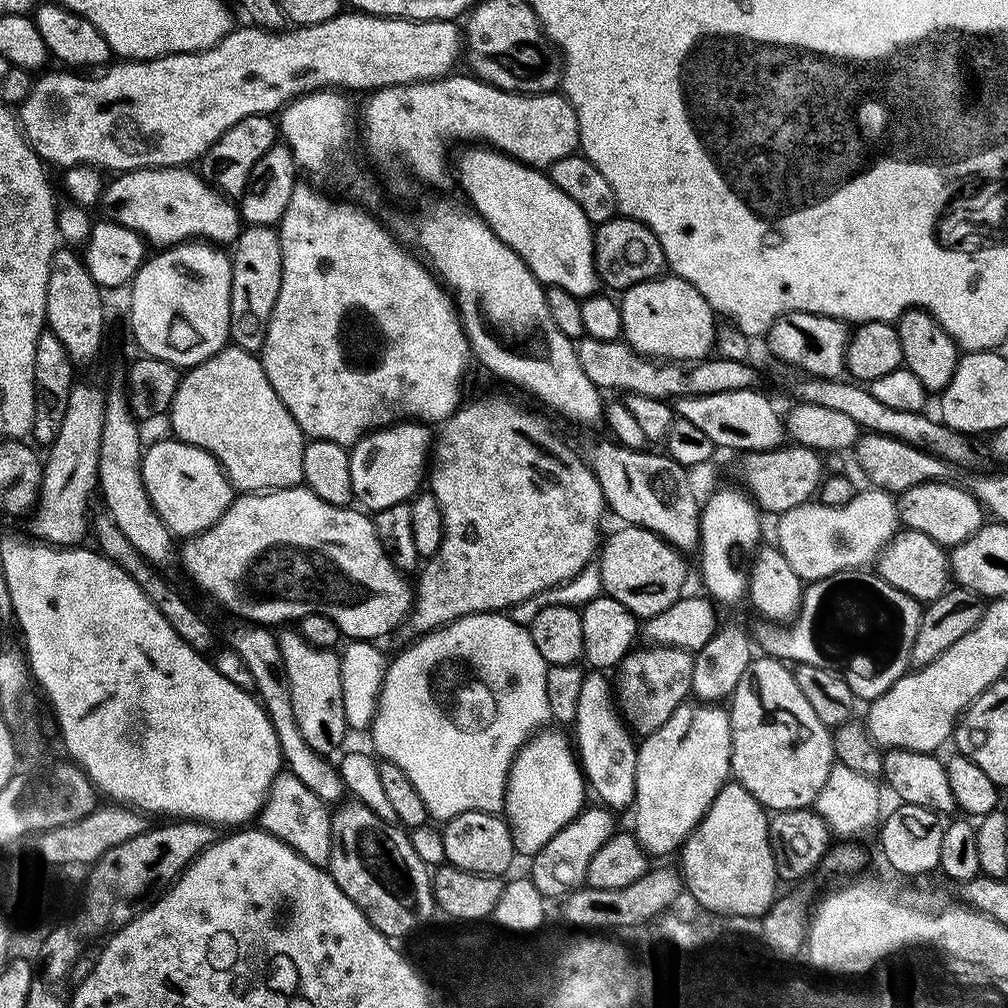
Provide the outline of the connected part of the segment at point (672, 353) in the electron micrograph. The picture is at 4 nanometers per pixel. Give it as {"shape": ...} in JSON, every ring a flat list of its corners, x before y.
{"shape":[[675,274,660,276,625,289,621,296,623,339,637,354,645,358,704,358,713,351,718,335,716,313,685,279]]}

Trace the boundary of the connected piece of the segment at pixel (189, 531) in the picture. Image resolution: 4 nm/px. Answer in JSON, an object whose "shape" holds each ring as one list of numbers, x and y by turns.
{"shape":[[169,438,143,449,140,473,144,489,162,522,176,538,191,538,214,526,226,514,234,489,224,468,206,450]]}

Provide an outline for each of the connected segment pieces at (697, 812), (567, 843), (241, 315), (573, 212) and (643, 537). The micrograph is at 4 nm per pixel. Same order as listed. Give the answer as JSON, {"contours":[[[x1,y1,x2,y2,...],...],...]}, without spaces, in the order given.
{"contours":[[[685,702,637,747,634,835,649,857,675,853,695,830,714,798,729,783,732,727,728,708,716,702]],[[597,807,583,809,531,857,528,878,534,882,534,886,538,887,538,892,546,900,558,900,566,893,575,891,587,879,590,859,615,835,613,813,609,809]],[[245,227,231,245,230,259,232,281,228,334,235,347,256,354,266,342,266,330,278,302,278,290,282,290,282,246,277,229]],[[468,146,464,153,460,156,460,161,455,161,454,176,460,179,460,188,464,191,464,196,469,200,471,211,483,220,488,229,494,235,506,242,506,246,510,246,510,250,514,250,514,254,518,254,518,258,522,258,522,262,526,262,526,266,534,274,534,278,540,281,541,284,548,288,561,288,566,290,572,296,577,298,589,298,597,295,598,292,598,277,596,275,596,259,592,253,592,245,594,243,594,226,586,218,586,214,582,214,582,210,575,202,570,199,566,194,562,194,562,190,558,190,558,186,554,186,554,182,547,174,539,168,529,168,527,164,522,163,520,160,515,160,513,156,508,156,505,152,498,152,495,148,487,146]],[[620,526,612,537,603,541,598,552,598,567,600,569,600,586,605,597,616,599,637,618,647,618,662,614,674,606,685,595,684,579,688,576,688,568,684,565,685,557,671,544,661,540,655,532,645,528]]]}

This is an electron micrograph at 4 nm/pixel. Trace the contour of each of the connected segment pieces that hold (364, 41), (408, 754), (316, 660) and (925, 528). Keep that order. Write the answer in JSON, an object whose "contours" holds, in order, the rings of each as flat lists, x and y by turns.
{"contours":[[[355,10,341,11,340,15,330,18,321,24,306,24,303,26,292,26,287,30,269,30,255,26,233,27,220,41,201,52,173,52,166,56,157,56,154,60,130,60,127,62,116,62,105,67,103,71,93,80,87,80,87,75,77,74,72,70,60,70,64,72,52,72,49,76,38,79,31,85,28,96,18,108,18,123,28,140,28,144,36,152,37,156,44,161,45,165,57,164,60,170,73,168,75,164,91,164,92,167,101,170,109,168,112,174,122,172,133,172,139,168,179,168,191,165,199,161,234,126,234,122,242,122,242,118,251,116,267,116,276,114,283,109,284,105,295,100,297,96,305,92,315,90,347,90,349,93,360,92,367,94,377,88,389,88,395,84,417,84,420,80,438,80,453,71,456,59,462,56,462,32,453,21,450,20,405,20,392,19,389,16,372,16]],[[503,611,479,612,463,616,454,622,445,624,443,628,434,628,411,642,413,644,405,652,398,653,394,658,392,656,387,665,384,683,376,704,376,714,370,725,372,744,376,747,377,752,375,755,381,761,398,766,398,770,402,770,402,774,406,774,406,778,410,778,410,782,414,782,414,790,418,790,422,802,426,802,426,810,433,821,447,822,450,818,463,812,499,813,504,806,502,789,508,784,508,772,512,768,512,761,520,753,521,748,547,725,544,723,552,720,546,692,546,674,550,665,538,652,529,629,518,625,516,621,512,620,511,615,505,614]],[[284,630,279,633,280,657,284,660,284,674,288,681,288,693,292,696,294,718,298,722,298,730,313,751,321,754,332,754,336,747,344,740,344,735,350,732,343,710,342,674,340,673,340,659,335,651,326,648,315,648,303,639,299,631]],[[928,481,901,493,898,500,901,523,913,532,934,538,943,548,953,548,974,533,986,522,983,505,973,498,963,485,951,481]]]}

